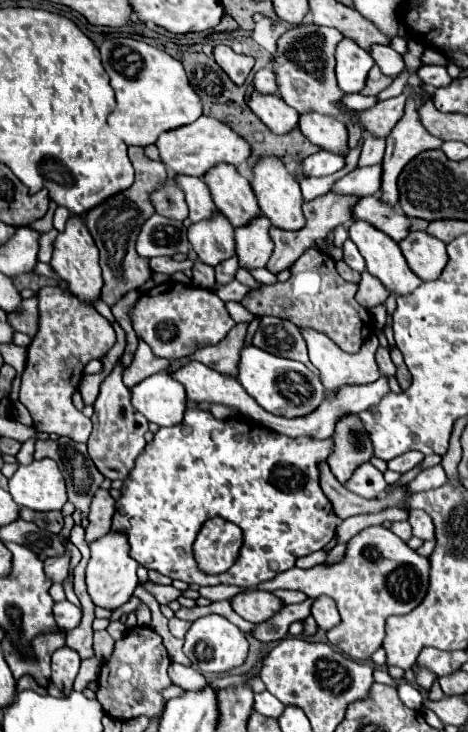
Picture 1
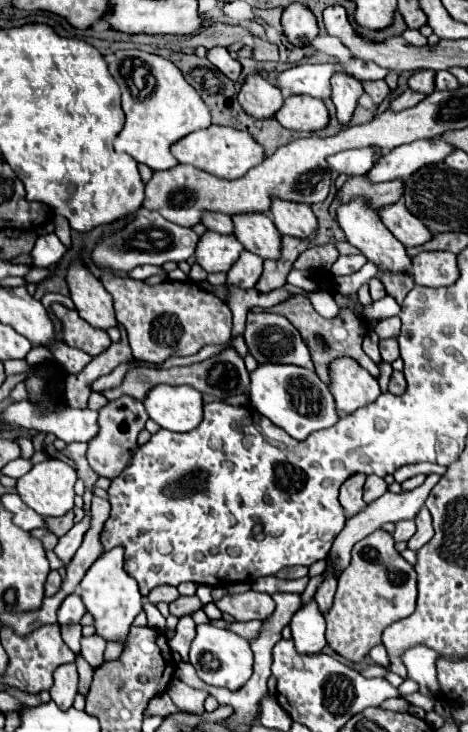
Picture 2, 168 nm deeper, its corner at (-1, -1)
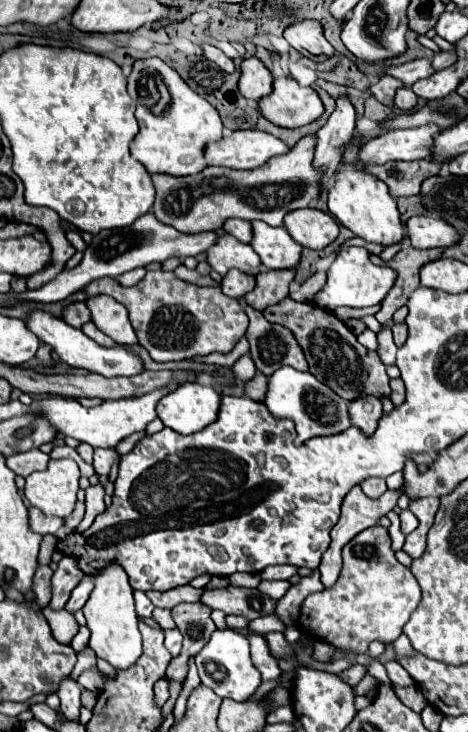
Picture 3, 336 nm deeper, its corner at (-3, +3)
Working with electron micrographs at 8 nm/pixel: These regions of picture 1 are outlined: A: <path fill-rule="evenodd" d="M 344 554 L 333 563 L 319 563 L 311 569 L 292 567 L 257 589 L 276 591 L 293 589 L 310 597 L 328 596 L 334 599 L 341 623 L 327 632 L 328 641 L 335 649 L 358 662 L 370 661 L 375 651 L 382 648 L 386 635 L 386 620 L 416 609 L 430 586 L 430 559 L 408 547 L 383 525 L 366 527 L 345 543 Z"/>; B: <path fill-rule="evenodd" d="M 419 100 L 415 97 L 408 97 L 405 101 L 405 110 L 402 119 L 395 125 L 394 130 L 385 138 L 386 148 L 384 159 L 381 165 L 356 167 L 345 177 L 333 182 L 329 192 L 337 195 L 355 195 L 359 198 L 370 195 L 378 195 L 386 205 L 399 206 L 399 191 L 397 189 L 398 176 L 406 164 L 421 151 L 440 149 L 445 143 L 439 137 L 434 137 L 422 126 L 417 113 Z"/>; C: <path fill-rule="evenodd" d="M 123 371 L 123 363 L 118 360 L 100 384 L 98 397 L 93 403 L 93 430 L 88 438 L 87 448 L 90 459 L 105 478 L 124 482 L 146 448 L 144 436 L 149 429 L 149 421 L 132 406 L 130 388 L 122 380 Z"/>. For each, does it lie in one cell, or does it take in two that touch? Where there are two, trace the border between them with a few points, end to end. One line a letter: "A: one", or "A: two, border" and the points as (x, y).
A: one
B: two, border (381, 165), (380, 180), (378, 194)
C: one

